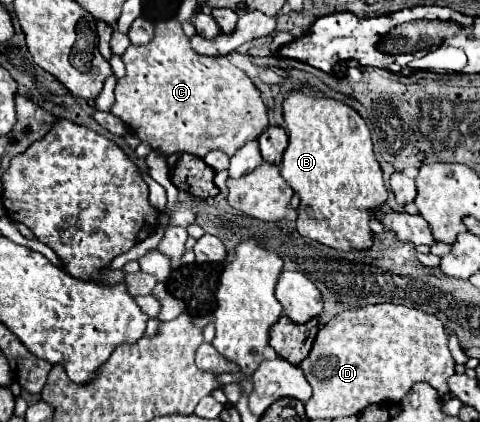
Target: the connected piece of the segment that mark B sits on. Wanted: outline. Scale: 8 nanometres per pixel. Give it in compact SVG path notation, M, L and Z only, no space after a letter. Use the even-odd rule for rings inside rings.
M303 89L287 95L283 117L289 145L279 167L283 179L301 197L297 209L299 235L341 251L371 249L373 231L369 221L385 205L387 189L373 155L369 127L361 115L341 101L315 99L309 95L309 89ZM307 205L313 207L315 219L307 217Z

